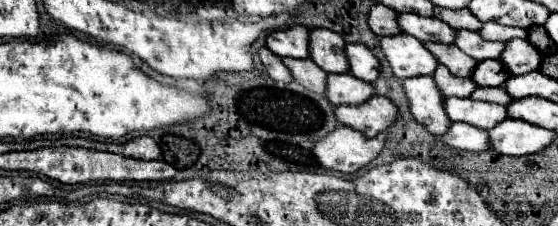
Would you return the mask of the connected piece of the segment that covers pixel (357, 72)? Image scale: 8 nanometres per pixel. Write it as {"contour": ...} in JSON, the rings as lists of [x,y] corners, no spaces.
{"contour":[[[362,42],[348,44],[346,54],[348,54],[348,60],[350,60],[350,72],[356,78],[366,80],[366,82],[374,82],[378,78],[380,62],[368,48],[364,48]]]}

